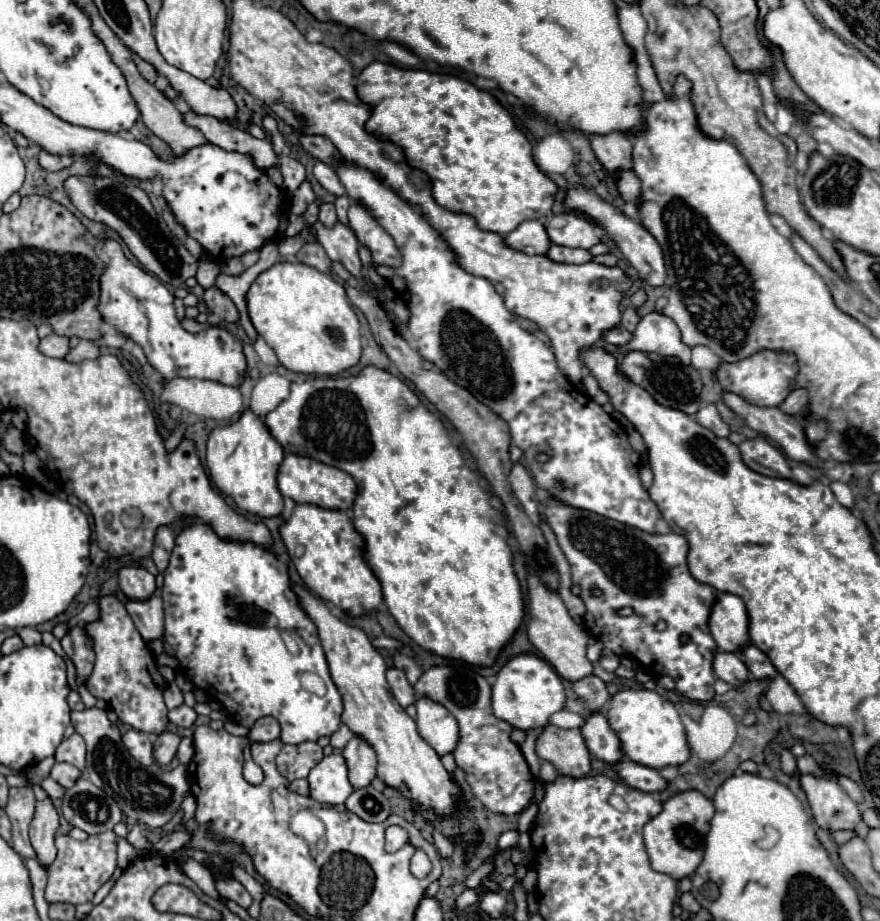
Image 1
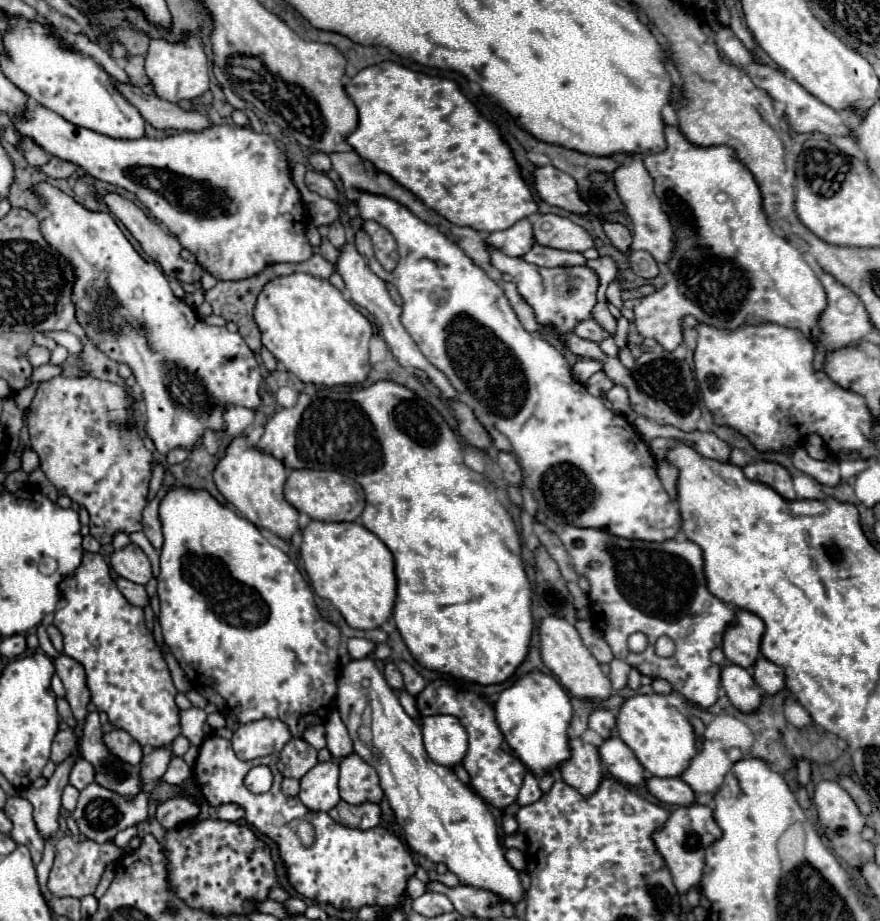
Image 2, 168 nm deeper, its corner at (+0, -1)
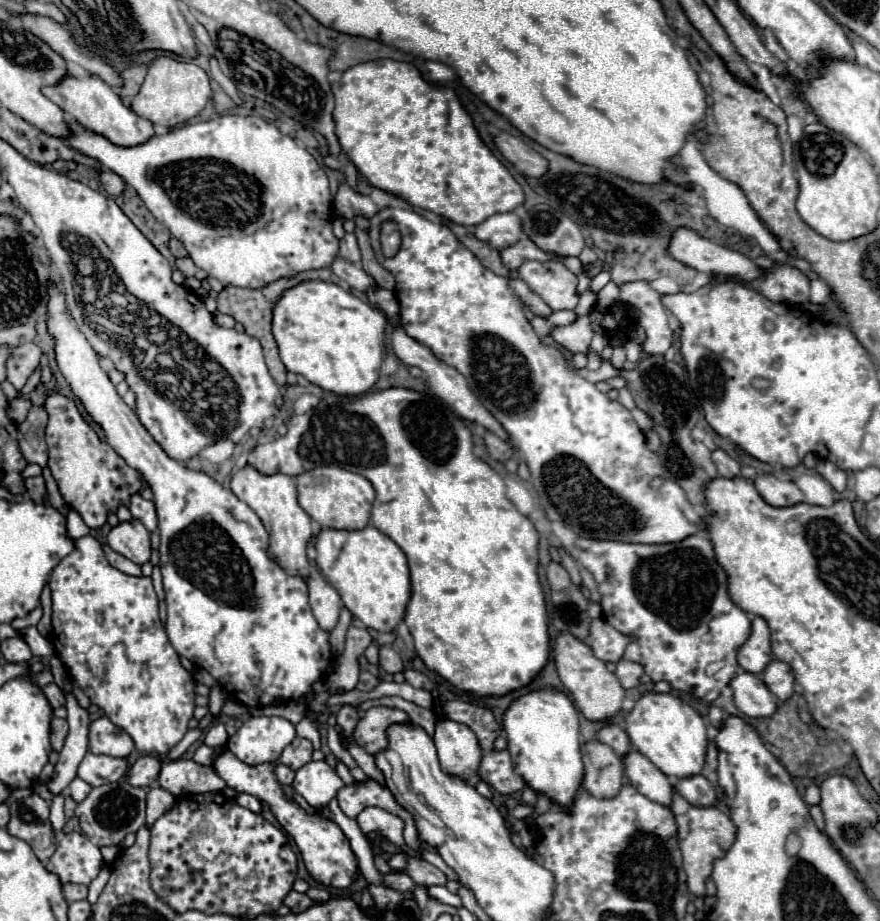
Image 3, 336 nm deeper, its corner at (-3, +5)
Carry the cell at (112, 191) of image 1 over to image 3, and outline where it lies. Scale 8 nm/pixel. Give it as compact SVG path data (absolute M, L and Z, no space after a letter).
M185 256L185 258L177 258L175 264L177 264L177 268L183 272L183 276L187 276L187 278L189 278L189 276L195 276L197 280L207 278L207 274L205 274L201 268L197 268L195 262L193 262L189 256Z

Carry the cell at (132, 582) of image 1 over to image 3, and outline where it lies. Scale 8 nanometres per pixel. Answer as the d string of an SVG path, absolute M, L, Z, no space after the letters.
M139 520L115 526L109 532L109 536L107 536L107 544L115 552L119 552L121 556L125 556L131 562L135 562L137 566L147 564L149 558L151 558L149 532L147 532L147 528Z

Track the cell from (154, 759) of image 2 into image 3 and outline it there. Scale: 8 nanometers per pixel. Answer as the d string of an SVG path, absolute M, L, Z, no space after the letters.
M153 754L149 756L141 756L129 770L127 774L127 780L131 786L153 786L157 782L157 776L159 776L159 770L161 770L161 760Z

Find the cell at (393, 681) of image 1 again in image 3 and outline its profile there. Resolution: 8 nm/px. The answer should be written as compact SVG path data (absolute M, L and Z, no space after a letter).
M381 646L381 654L379 654L379 666L389 672L389 674L397 674L403 672L403 662L399 658L399 654L391 648L391 646Z

